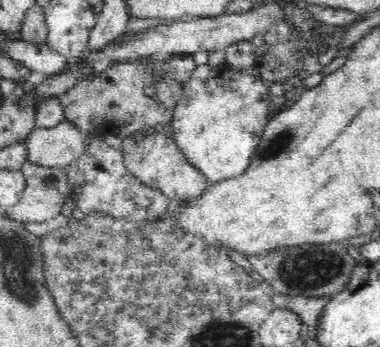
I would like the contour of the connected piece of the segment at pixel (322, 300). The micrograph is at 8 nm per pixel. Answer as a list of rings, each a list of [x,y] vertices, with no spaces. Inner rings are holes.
[[[275,293],[272,296],[274,308],[289,308],[296,310],[301,316],[302,322],[308,326],[319,325],[324,307],[329,304],[332,296],[290,296],[288,294]]]

